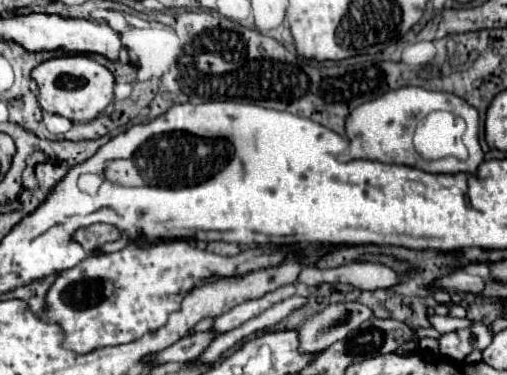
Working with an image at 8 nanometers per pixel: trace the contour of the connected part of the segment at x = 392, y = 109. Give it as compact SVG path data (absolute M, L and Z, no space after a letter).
M415 86L389 90L383 96L353 108L351 114L345 118L345 136L349 138L349 148L341 154L341 160L361 160L361 158L365 158L365 160L379 160L379 162L385 162L385 164L407 164L407 148L413 148L413 142L411 142L413 130L415 130L417 122L433 110L449 110L451 114L461 116L467 122L463 144L469 150L469 158L465 162L459 162L455 158L437 160L435 162L437 174L457 174L457 172L475 174L479 164L483 162L483 152L481 152L481 146L479 146L479 138L477 138L477 130L479 130L477 110L455 94L433 92L433 90L415 88Z

